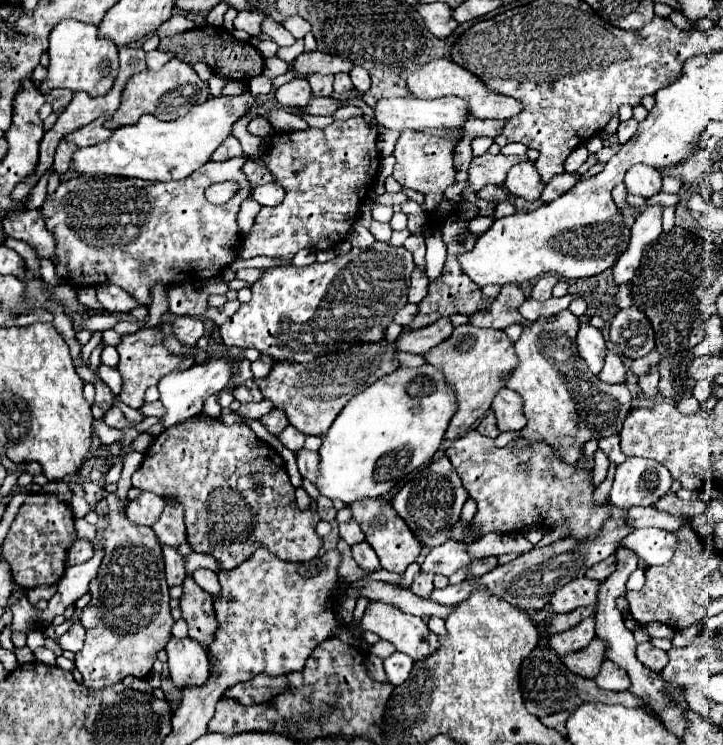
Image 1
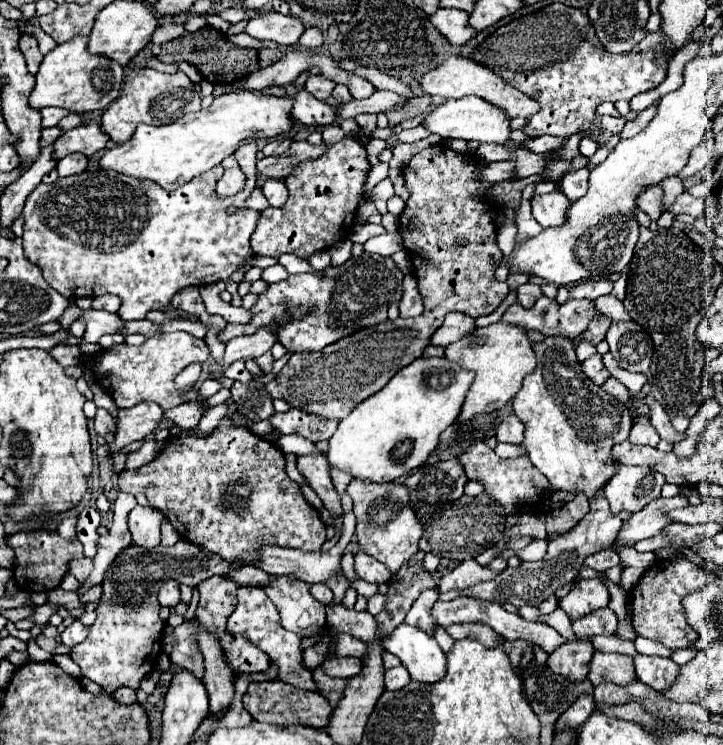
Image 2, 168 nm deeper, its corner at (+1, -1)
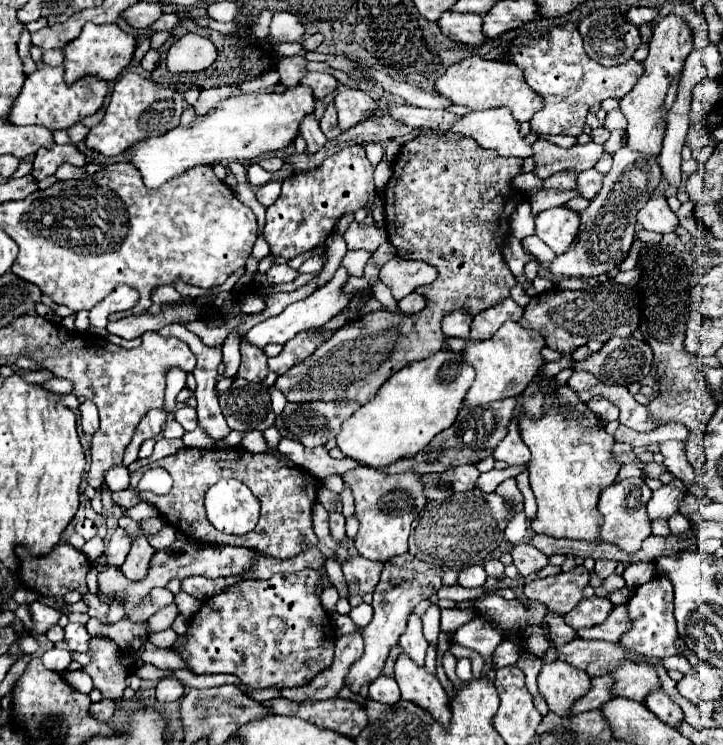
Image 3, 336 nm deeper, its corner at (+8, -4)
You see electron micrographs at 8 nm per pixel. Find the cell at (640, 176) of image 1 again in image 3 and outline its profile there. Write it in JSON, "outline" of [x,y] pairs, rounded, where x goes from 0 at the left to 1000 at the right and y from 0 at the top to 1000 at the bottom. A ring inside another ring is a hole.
{"outline":[[[906,266],[898,268],[892,274],[892,279],[884,285],[881,298],[900,311],[914,311],[914,314],[925,314],[936,306],[936,290],[934,285],[928,285],[928,279],[923,277],[920,266]]]}

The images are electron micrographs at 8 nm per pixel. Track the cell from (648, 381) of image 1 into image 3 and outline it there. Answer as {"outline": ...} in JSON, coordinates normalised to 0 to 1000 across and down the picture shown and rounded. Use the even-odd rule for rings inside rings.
{"outline":[[[936,593],[936,596],[917,596],[914,599],[914,609],[920,612],[920,628],[939,644],[945,647],[953,647],[953,650],[961,650],[961,631],[959,626],[950,620],[947,609],[945,609],[945,593]]]}

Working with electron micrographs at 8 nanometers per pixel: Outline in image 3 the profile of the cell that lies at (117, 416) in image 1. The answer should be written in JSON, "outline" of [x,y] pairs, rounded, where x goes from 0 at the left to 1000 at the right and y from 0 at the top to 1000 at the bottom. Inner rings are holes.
{"outline":[[[118,537],[112,545],[109,545],[109,553],[112,553],[112,574],[118,583],[131,583],[134,574],[137,574],[137,556],[134,556],[134,545],[123,537]]]}

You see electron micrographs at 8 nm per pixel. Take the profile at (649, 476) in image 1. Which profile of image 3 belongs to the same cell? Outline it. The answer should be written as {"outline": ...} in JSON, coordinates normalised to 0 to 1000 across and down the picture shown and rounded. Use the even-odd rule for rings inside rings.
{"outline":[[[867,642],[856,650],[845,650],[828,666],[828,687],[834,693],[831,722],[842,730],[851,730],[862,741],[878,744],[887,738],[887,728],[900,717],[900,698],[895,693],[895,674],[900,671],[900,658],[889,642]]]}

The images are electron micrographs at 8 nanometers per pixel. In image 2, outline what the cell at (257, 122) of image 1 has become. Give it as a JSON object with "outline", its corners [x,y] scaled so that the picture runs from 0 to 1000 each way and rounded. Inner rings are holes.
{"outline":[[[351,187],[324,205],[343,246],[337,256],[313,267],[304,267],[296,259],[302,240],[310,235],[307,221],[268,238],[243,256],[230,256],[205,240],[188,240],[144,227],[119,227],[108,235],[80,240],[72,248],[55,246],[53,254],[39,262],[30,283],[33,340],[58,361],[64,377],[80,393],[89,393],[91,399],[136,399],[158,393],[169,401],[166,423],[172,431],[196,428],[205,417],[235,409],[241,393],[254,385],[277,385],[318,374],[337,345],[349,342],[346,315],[351,313],[360,286],[337,281],[337,270],[354,251],[354,203],[357,189]],[[315,278],[326,278],[332,286],[315,286]]]}

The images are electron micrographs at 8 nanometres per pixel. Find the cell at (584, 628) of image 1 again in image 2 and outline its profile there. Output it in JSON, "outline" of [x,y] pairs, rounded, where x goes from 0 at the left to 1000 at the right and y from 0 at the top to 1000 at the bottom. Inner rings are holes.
{"outline":[[[786,860],[777,863],[775,871],[769,871],[758,882],[758,893],[766,903],[775,903],[786,911],[811,911],[813,906],[813,887],[819,885],[822,868],[819,860]]]}

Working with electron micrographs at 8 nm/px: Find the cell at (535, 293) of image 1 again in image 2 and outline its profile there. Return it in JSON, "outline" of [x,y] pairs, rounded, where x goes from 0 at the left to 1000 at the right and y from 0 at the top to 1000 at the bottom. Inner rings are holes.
{"outline":[[[728,380],[716,388],[716,404],[722,412],[736,412],[750,399],[750,388],[741,380]]]}

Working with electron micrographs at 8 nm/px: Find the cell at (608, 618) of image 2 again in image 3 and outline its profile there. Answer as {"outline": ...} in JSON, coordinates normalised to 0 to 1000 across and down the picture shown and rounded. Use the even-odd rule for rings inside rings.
{"outline":[[[867,811],[851,813],[851,819],[842,824],[842,830],[834,838],[826,838],[820,843],[804,843],[798,846],[801,856],[809,859],[840,859],[840,862],[856,862],[856,856],[873,843],[873,830],[867,821]]]}

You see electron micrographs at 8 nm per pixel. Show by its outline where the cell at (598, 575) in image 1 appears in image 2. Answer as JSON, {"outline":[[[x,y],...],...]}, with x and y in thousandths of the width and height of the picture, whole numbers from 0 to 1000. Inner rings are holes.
{"outline":[[[835,737],[830,742],[822,742],[819,748],[813,748],[813,753],[808,753],[808,758],[822,766],[838,766],[855,756],[858,756],[858,748],[849,737]]]}

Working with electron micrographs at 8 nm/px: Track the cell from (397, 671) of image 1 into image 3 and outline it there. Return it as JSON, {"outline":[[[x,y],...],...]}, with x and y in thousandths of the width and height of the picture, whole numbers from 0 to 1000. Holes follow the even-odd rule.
{"outline":[[[524,907],[513,921],[510,921],[510,937],[527,945],[549,945],[552,942],[552,921],[544,910]]]}

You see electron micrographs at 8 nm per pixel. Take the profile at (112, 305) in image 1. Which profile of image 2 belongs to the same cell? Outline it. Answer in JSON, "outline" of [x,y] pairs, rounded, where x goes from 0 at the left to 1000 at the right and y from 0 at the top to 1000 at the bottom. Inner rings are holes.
{"outline":[[[138,396],[138,399],[127,401],[130,415],[144,415],[144,417],[152,417],[152,420],[160,420],[166,415],[166,407],[169,404],[160,396]]]}

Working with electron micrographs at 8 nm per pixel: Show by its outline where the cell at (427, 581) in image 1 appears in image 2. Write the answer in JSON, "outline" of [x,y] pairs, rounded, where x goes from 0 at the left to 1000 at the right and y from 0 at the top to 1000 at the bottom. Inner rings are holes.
{"outline":[[[586,791],[581,796],[581,801],[573,807],[570,817],[562,826],[562,836],[586,844],[592,852],[598,852],[598,842],[603,839],[603,834],[598,834],[595,828],[595,817],[600,812],[600,807],[606,804],[606,793],[600,791]]]}

